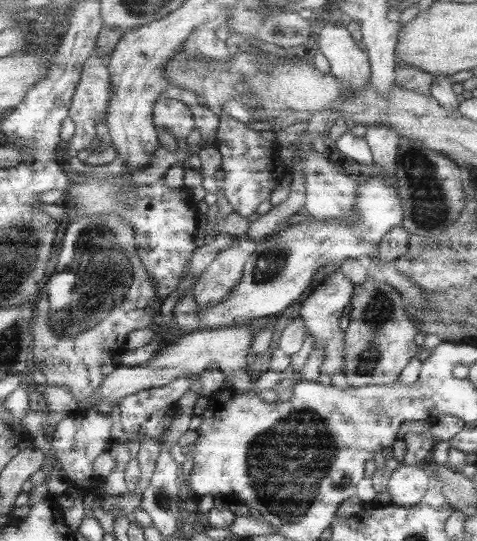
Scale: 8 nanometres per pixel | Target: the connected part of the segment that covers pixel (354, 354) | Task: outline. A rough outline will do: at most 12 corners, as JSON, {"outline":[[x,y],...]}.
{"outline":[[381,278],[355,285],[348,387],[397,381],[420,329]]}

